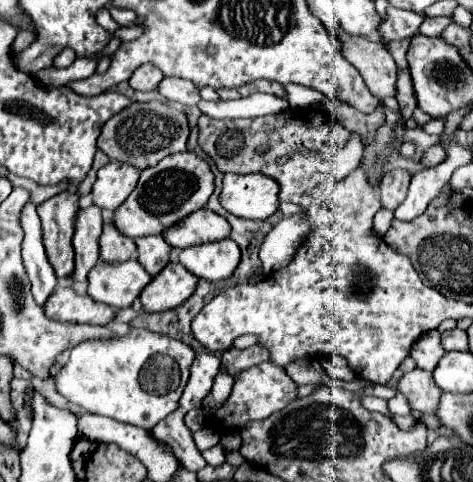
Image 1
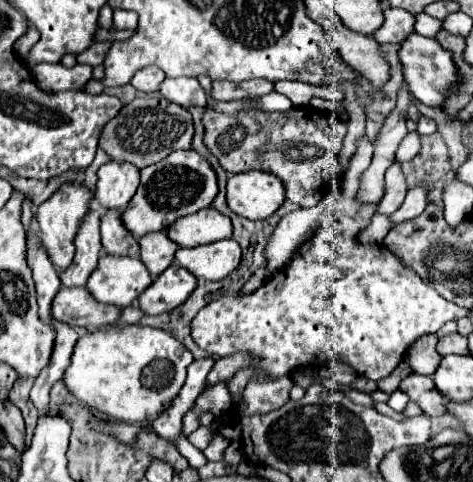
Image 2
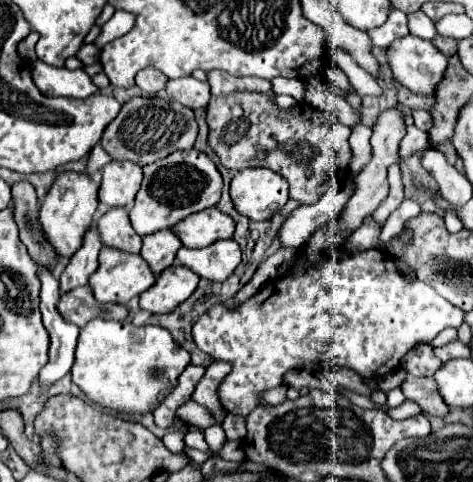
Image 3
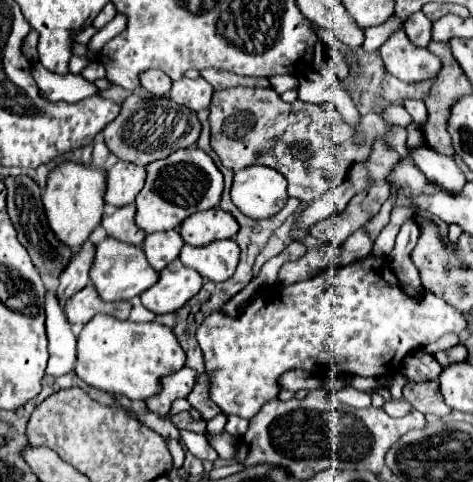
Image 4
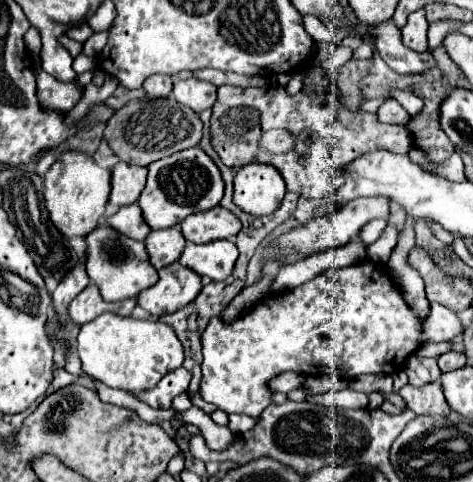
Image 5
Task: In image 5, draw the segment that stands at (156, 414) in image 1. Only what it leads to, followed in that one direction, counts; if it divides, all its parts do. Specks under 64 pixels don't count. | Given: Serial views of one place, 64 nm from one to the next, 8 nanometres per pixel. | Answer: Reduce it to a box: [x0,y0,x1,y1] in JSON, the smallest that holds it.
[76,312,185,394]

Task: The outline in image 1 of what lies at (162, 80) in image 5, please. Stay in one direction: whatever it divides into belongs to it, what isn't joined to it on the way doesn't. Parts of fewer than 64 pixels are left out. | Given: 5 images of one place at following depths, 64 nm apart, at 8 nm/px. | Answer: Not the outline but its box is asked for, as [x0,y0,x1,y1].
[128,64,164,92]

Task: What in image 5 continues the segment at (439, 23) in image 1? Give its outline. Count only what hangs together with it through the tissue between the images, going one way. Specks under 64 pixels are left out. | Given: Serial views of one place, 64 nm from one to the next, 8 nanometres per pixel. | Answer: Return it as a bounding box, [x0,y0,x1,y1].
[402,10,428,52]

